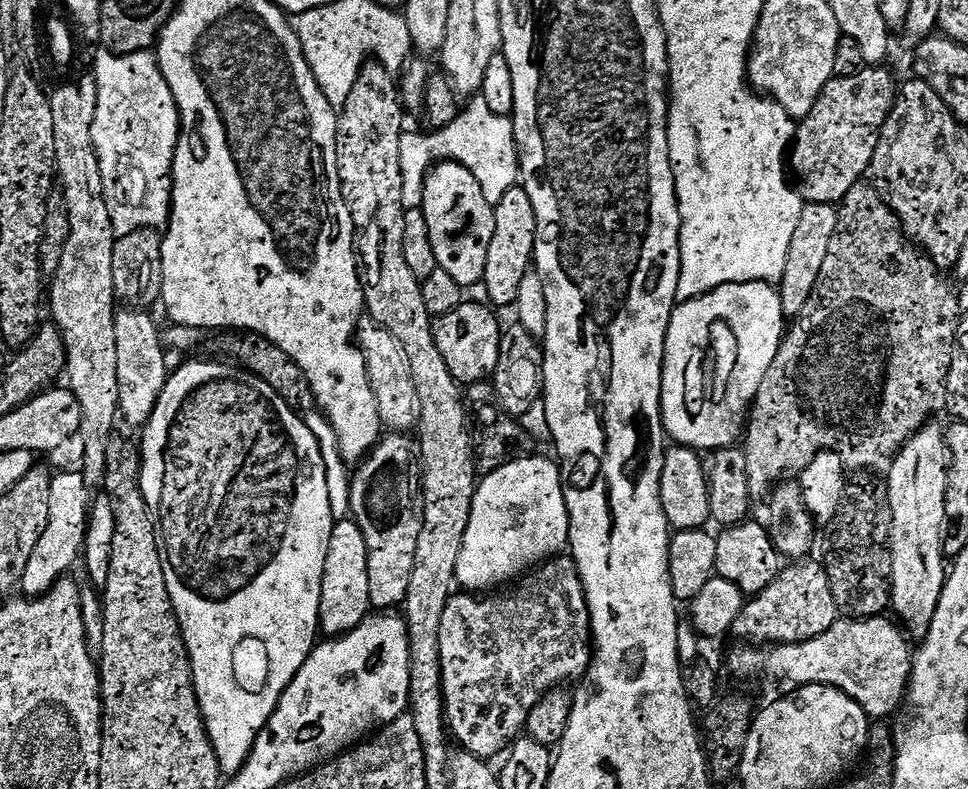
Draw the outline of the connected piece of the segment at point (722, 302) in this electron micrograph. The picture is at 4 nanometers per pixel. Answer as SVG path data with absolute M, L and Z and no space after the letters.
M728 283L696 299L681 301L672 312L664 347L661 412L667 437L699 452L733 447L743 435L748 411L777 357L785 331L780 293L770 284Z

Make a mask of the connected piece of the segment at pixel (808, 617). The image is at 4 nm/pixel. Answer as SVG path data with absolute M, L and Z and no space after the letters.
M808 558L803 562L787 565L758 595L745 603L742 614L734 622L731 630L737 641L751 642L756 646L775 646L778 644L801 644L818 634L826 634L838 619L834 594L830 590L830 578L823 563Z

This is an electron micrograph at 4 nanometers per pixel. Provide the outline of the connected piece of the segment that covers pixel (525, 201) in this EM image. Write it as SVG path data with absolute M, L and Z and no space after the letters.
M523 186L506 190L502 202L498 202L494 207L496 210L494 238L490 238L490 250L486 253L482 289L484 288L485 294L493 300L491 303L500 309L507 304L508 307L515 305L522 278L526 277L533 267L536 250L536 219L534 202L530 202L530 194L526 194Z

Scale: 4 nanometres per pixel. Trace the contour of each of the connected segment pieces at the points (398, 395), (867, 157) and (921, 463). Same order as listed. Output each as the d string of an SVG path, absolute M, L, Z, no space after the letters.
M367 314L361 316L354 340L366 358L366 370L374 398L378 402L381 425L396 434L411 433L420 423L420 403L418 390L414 386L414 374L410 374L410 358L406 350L402 350L398 338L394 338L390 330L374 322Z
M863 67L860 72L851 75L850 77L835 77L822 90L822 94L818 98L818 102L814 102L814 110L810 110L810 114L806 114L804 120L799 121L796 130L796 139L790 145L790 168L796 171L796 176L800 179L798 183L798 191L800 197L803 198L805 204L835 204L839 205L840 201L846 198L846 194L850 194L850 190L854 190L856 184L861 183L869 175L872 159L874 158L874 150L880 141L880 132L884 129L886 118L890 114L890 110L896 101L896 93L898 91L898 80L891 71L887 72L887 67Z
M929 422L912 435L906 442L906 446L896 455L896 459L892 462L892 469L886 474L886 483L888 485L888 501L890 502L890 510L892 511L892 602L891 611L897 612L902 619L908 623L907 631L912 631L911 639L916 642L923 641L924 636L930 630L930 622L934 618L934 614L938 610L938 598L942 598L942 590L946 579L946 557L944 555L944 530L948 519L946 518L946 482L948 481L948 467L950 466L950 450L948 449L948 437L943 427L939 428L936 422Z

